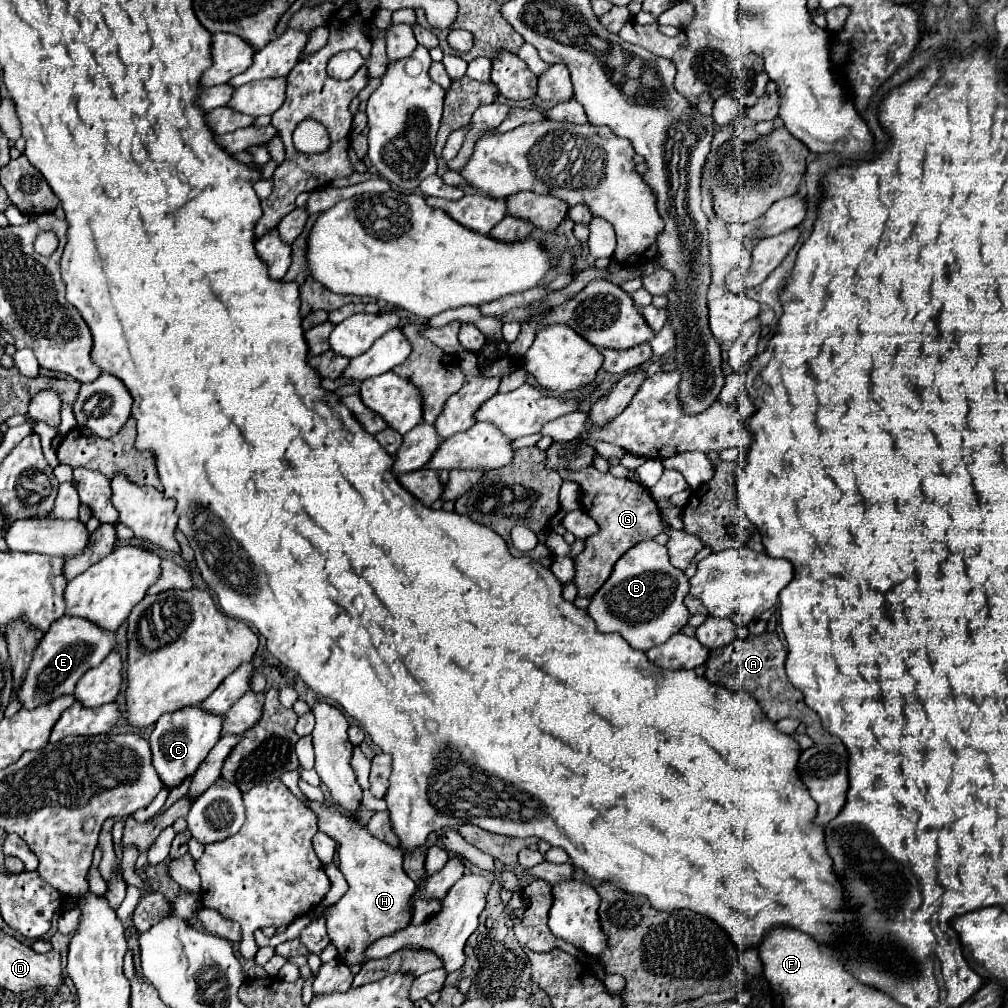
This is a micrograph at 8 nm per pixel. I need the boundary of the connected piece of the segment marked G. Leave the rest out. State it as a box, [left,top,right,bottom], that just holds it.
[568,466,664,598]

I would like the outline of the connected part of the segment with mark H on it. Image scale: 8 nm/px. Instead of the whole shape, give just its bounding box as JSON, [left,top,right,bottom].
[310,802,416,964]

